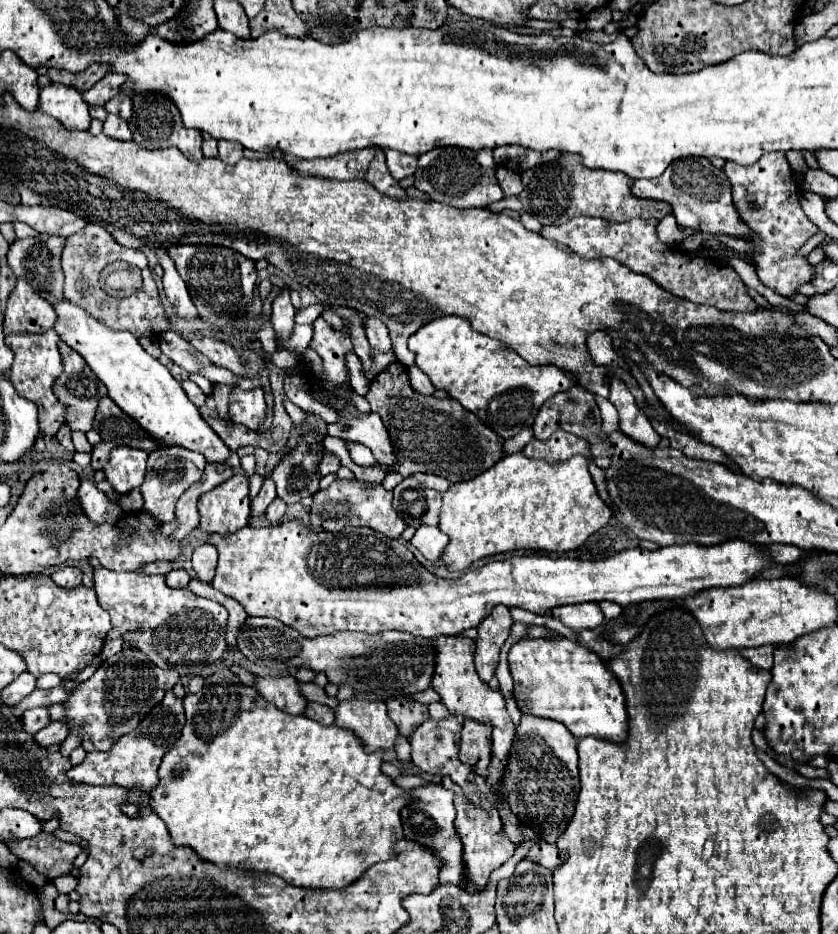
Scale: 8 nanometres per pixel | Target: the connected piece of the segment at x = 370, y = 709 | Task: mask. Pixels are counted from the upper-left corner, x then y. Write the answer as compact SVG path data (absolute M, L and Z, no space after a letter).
M340 702L336 710L336 726L352 730L366 752L392 750L400 736L398 728L386 714L386 702Z

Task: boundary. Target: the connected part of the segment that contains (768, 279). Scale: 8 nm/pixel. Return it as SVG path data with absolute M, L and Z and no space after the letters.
M780 152L764 154L764 158L760 158L760 162L752 166L726 162L724 172L732 182L734 206L740 218L752 228L752 242L762 250L760 254L752 252L758 280L776 294L790 298L798 292L798 286L812 280L812 266L806 262L806 258L798 256L796 252L808 238L818 232L818 228L808 220L804 210L800 208L800 188L790 176L792 170L786 156Z

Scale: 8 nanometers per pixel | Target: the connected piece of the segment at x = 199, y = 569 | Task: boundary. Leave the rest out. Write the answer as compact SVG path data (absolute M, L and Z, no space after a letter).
M202 544L194 550L192 554L192 568L198 574L198 580L202 582L212 582L214 578L214 570L216 570L216 548L212 548L212 544Z

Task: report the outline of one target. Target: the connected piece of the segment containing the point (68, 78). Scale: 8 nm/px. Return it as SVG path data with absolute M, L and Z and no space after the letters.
M92 64L88 66L88 70L80 72L80 74L70 74L70 72L64 72L64 70L56 70L56 68L50 68L48 70L48 78L52 82L58 82L58 84L64 84L64 86L72 86L80 92L92 88L100 78L106 76L110 68L104 66L104 64Z

